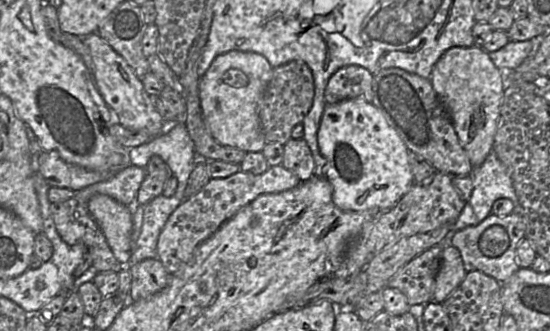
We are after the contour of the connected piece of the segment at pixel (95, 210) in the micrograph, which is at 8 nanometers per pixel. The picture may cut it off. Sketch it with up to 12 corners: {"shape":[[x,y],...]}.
{"shape":[[108,195],[87,204],[121,264],[132,253],[132,213]]}

